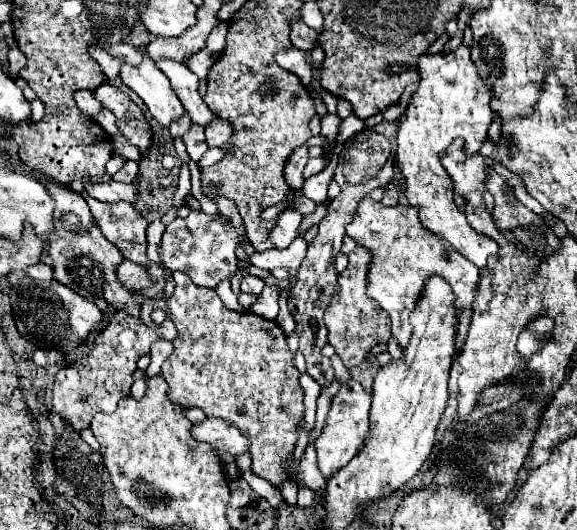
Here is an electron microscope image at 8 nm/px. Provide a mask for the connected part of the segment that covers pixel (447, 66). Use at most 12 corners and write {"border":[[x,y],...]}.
{"border":[[469,47],[419,57],[397,165],[419,221],[479,269],[499,245],[453,203],[441,151],[481,151],[493,111]]}

